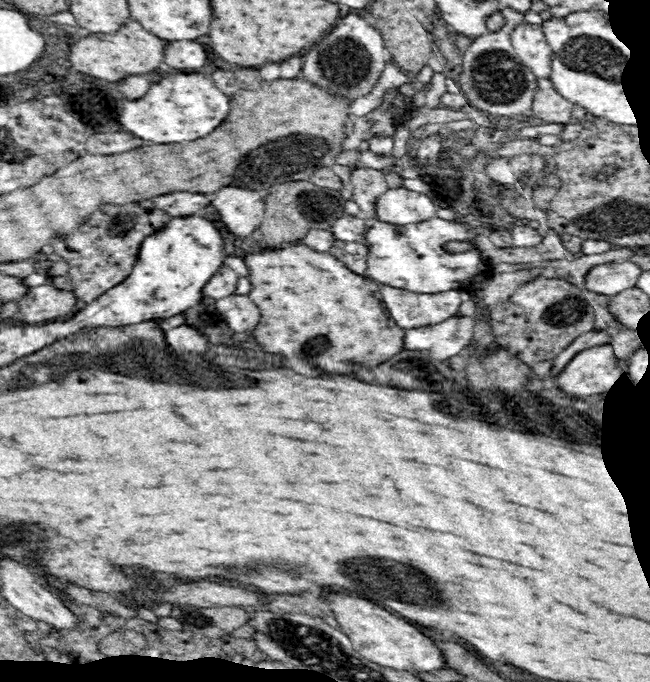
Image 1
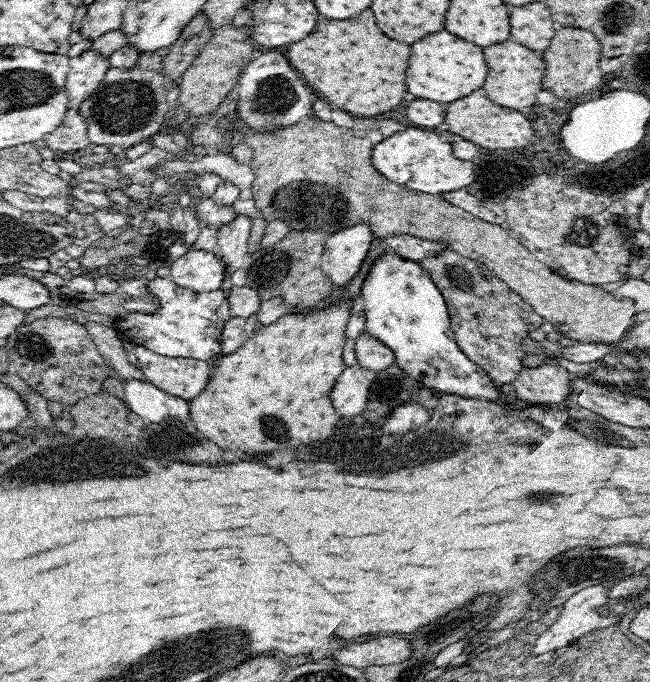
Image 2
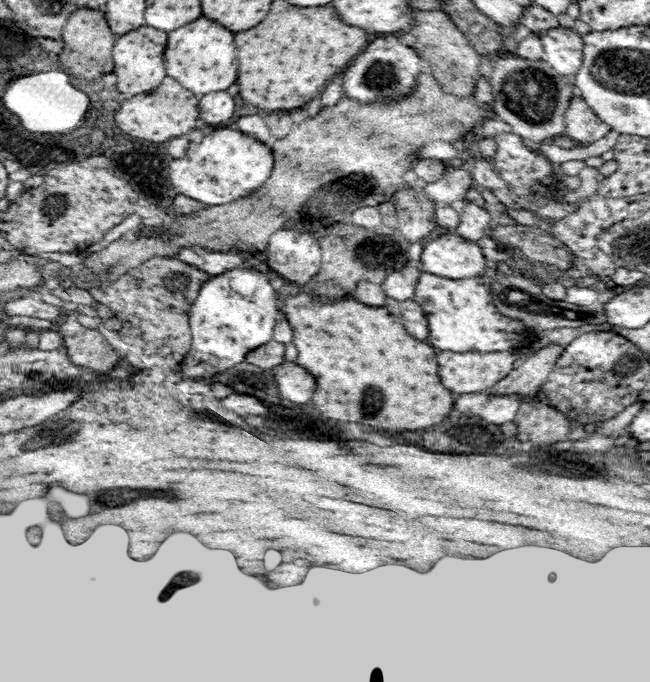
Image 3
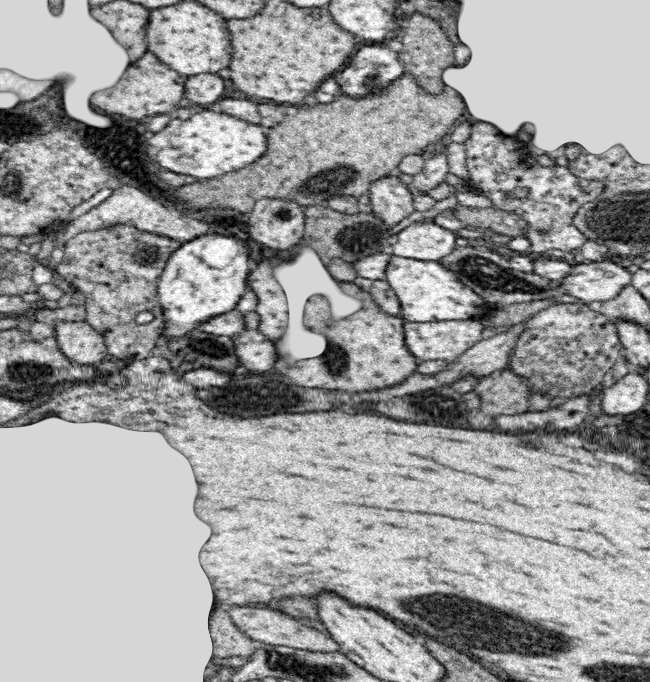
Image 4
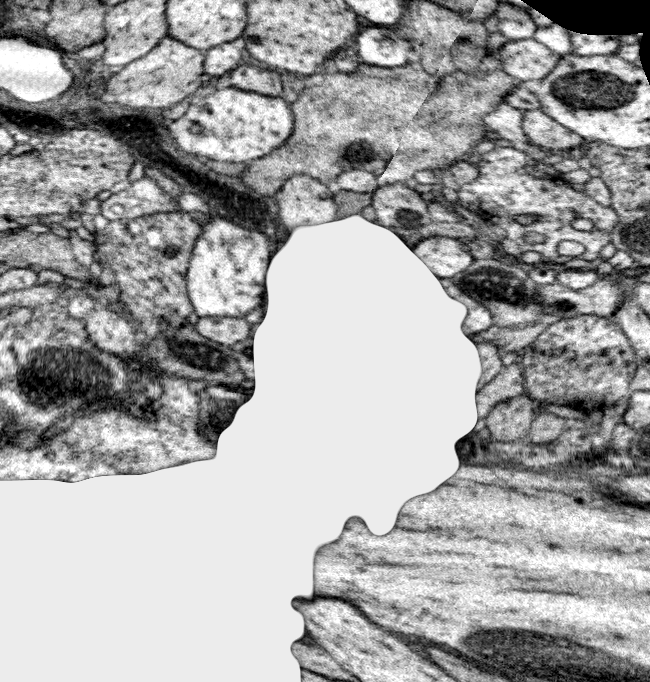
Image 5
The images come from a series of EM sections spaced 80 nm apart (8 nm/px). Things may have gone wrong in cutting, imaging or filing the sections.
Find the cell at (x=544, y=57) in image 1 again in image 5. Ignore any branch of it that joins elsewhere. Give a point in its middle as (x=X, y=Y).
(x=526, y=60)

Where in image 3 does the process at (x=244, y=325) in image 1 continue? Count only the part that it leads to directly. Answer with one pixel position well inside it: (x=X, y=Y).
(x=293, y=383)

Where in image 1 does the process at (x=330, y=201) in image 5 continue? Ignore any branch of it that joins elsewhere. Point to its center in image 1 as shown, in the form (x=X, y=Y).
(x=241, y=210)

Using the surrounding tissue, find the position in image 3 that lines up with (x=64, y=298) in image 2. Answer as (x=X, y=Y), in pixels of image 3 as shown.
(x=598, y=314)

